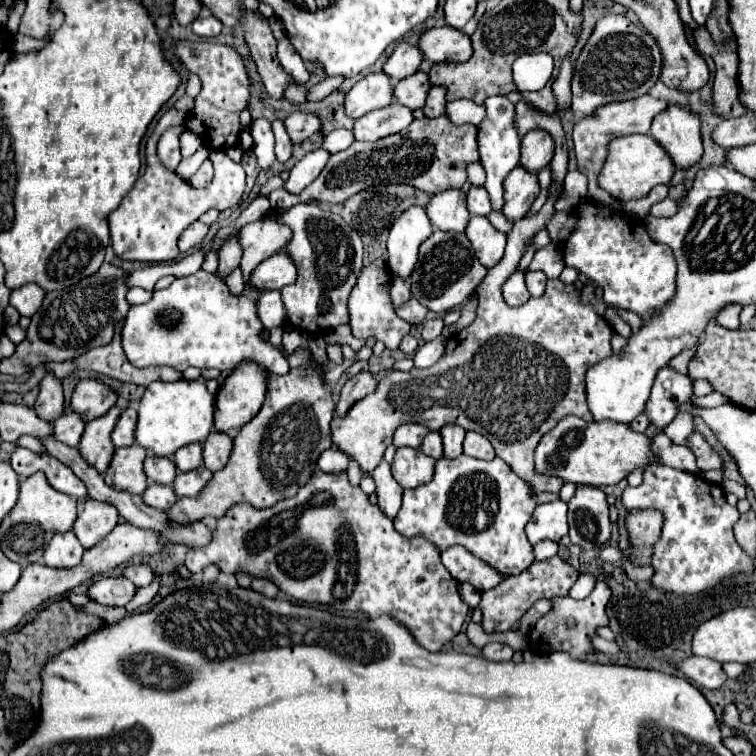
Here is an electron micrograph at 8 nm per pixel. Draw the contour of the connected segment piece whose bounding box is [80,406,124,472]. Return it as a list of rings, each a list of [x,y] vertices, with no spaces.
[[[120,406],[110,408],[104,416],[90,420],[82,434],[80,454],[98,472],[106,472],[114,456],[114,444],[110,440],[110,434],[112,434],[112,428],[116,426],[116,418],[120,418],[120,412],[124,412],[124,408]]]

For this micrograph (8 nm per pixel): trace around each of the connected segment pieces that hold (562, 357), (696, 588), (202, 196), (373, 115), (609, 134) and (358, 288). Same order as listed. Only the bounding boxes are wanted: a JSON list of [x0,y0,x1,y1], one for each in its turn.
[[330,196,614,496],[622,464,754,596],[108,110,246,262],[354,104,414,140],[574,94,666,206],[348,260,410,350]]

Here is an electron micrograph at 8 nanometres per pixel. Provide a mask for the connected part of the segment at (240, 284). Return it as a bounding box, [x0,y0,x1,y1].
[226,268,244,296]

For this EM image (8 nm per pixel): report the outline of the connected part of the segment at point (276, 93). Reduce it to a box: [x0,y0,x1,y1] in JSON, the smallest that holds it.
[244,12,290,98]

